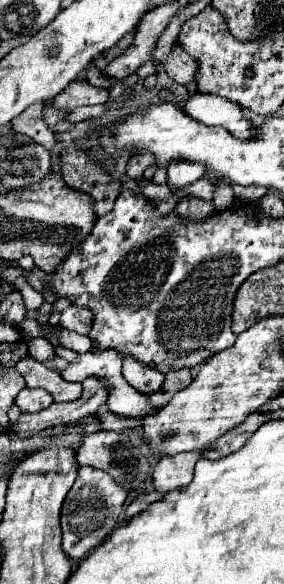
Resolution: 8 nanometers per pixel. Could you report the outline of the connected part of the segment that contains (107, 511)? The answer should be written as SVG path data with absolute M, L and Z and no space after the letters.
M86 465L78 467L78 479L74 487L68 491L66 501L62 505L62 525L64 525L62 549L70 559L74 561L82 559L110 535L110 531L116 527L126 495L128 491L122 485L118 485L106 471L98 471Z

